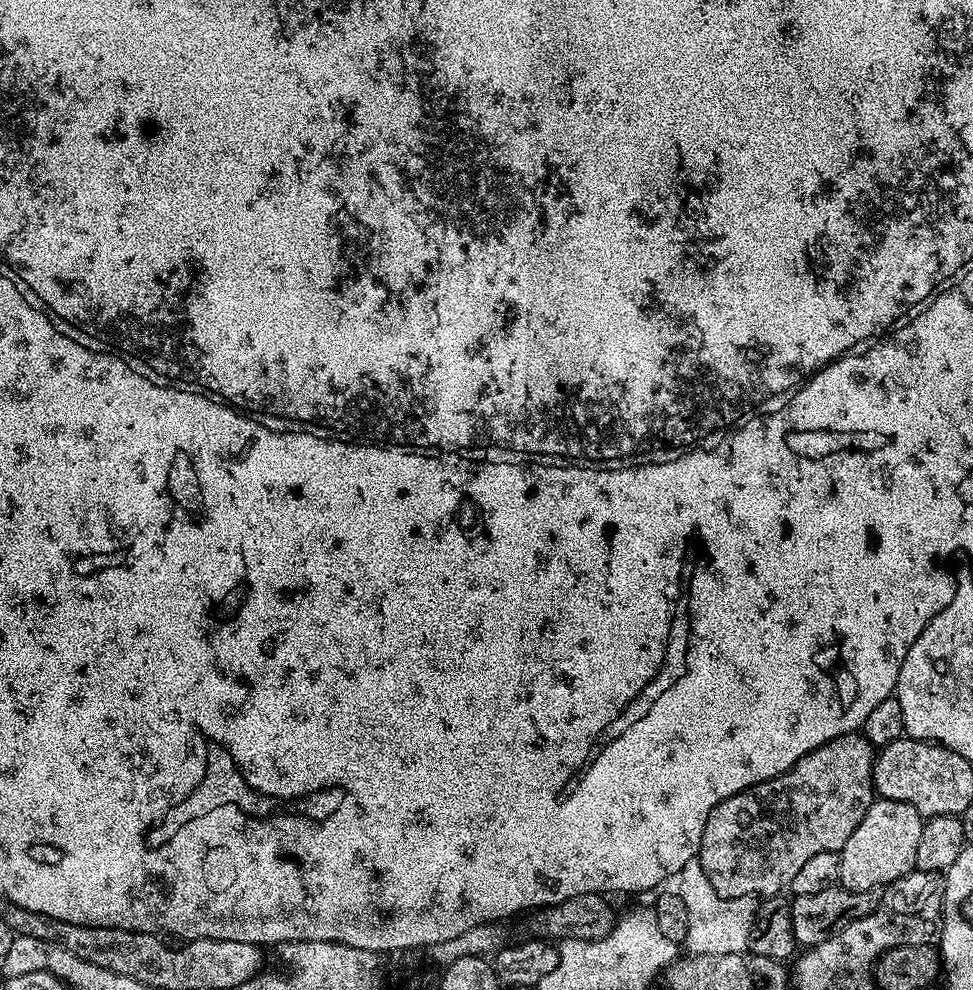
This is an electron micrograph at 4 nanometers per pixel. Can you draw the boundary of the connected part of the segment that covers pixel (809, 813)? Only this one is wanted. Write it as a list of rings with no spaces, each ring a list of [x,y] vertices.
[[[859,731],[847,732],[806,754],[781,776],[755,784],[744,792],[726,798],[706,818],[698,857],[710,884],[720,896],[771,898],[781,895],[791,885],[794,874],[810,858],[827,852],[841,852],[858,822],[866,818],[874,799],[872,774],[877,753],[874,745]]]

